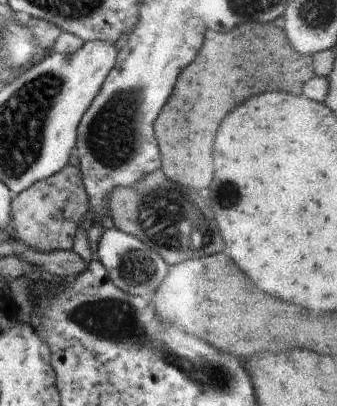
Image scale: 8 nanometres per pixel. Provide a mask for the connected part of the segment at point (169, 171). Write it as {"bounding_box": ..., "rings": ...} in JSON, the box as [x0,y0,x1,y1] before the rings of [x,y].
{"bounding_box":[154,22,314,190],"rings":[[[248,22],[246,26],[236,26],[228,34],[218,34],[214,30],[208,30],[195,61],[182,69],[170,98],[154,122],[163,173],[172,182],[192,186],[192,190],[200,190],[200,186],[208,186],[214,178],[214,168],[204,156],[212,156],[212,140],[222,118],[230,114],[232,108],[242,104],[248,96],[254,96],[256,90],[288,90],[288,94],[302,94],[304,82],[314,76],[311,71],[312,62],[313,55],[305,55],[294,50],[285,30],[273,24],[252,26],[252,22]]]}

